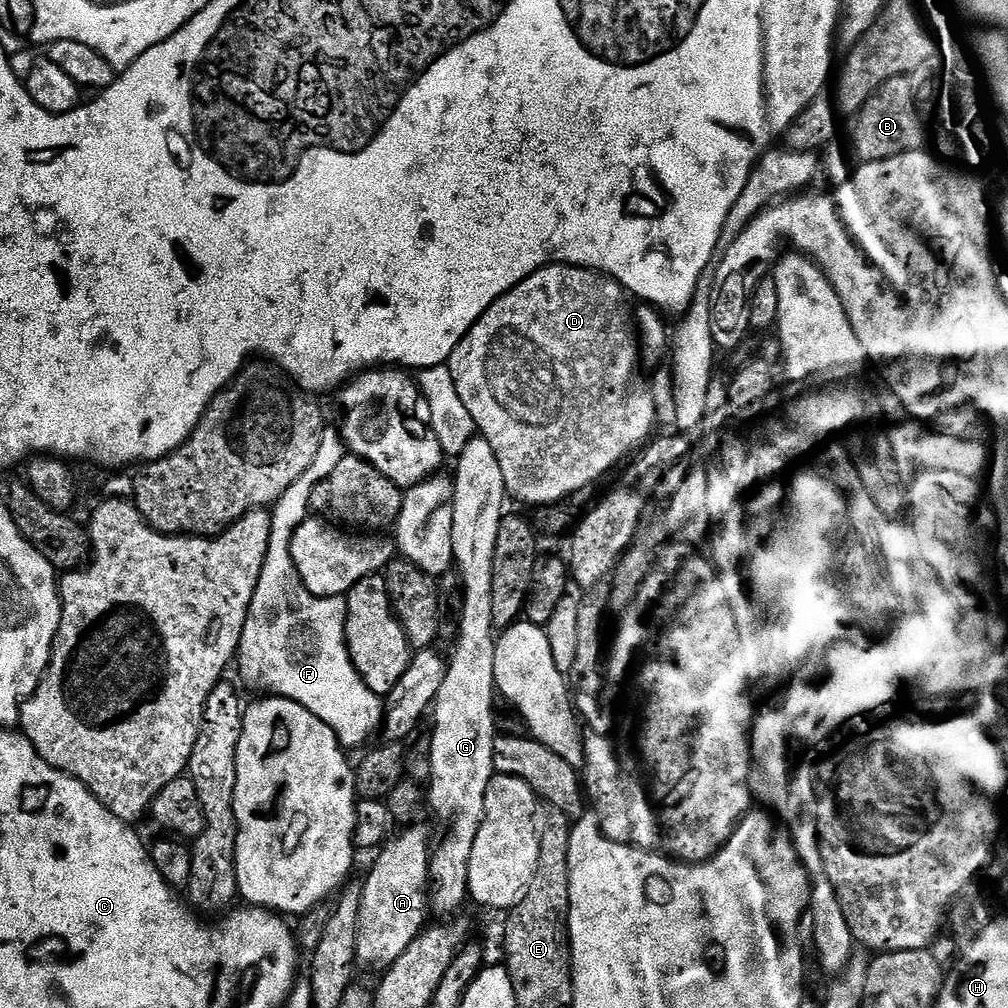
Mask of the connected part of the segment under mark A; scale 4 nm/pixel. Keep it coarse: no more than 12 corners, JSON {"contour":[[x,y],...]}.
{"contour":[[424,826],[385,839],[362,880],[356,962],[386,970],[426,927]]}

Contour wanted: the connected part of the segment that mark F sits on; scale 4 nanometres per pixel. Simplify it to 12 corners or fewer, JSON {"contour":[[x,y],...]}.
{"contour":[[320,435],[271,509],[240,676],[310,710],[351,750],[382,700],[344,641],[348,601],[306,590],[292,538],[346,455]]}

